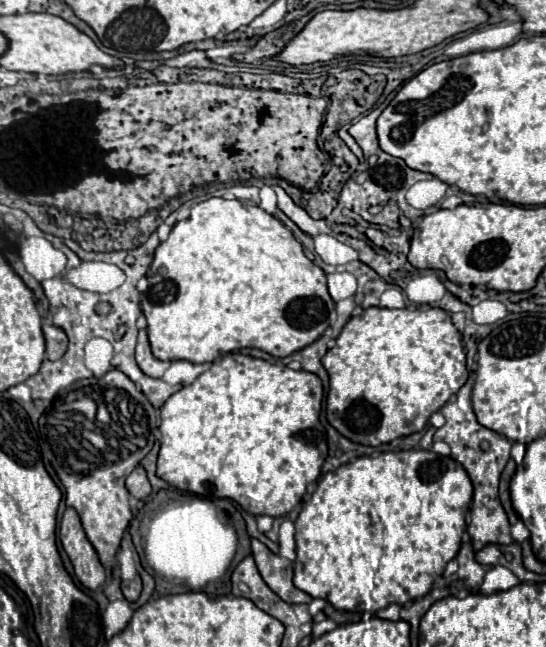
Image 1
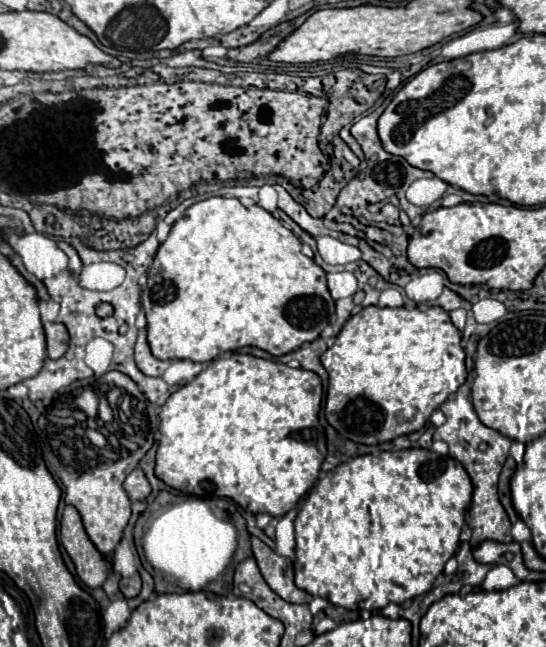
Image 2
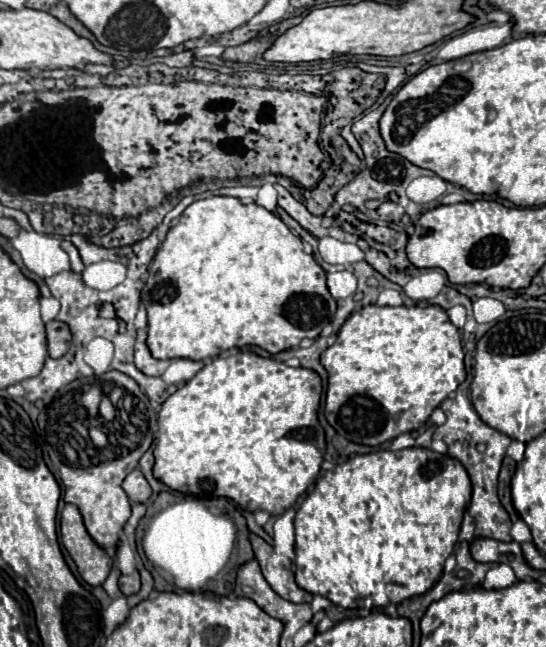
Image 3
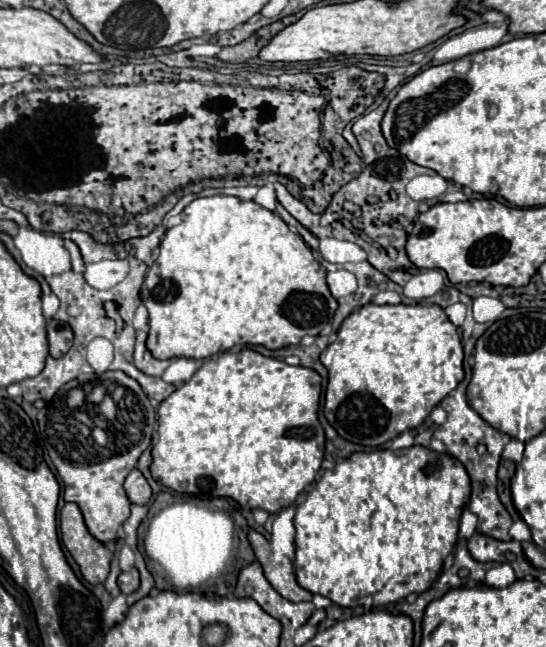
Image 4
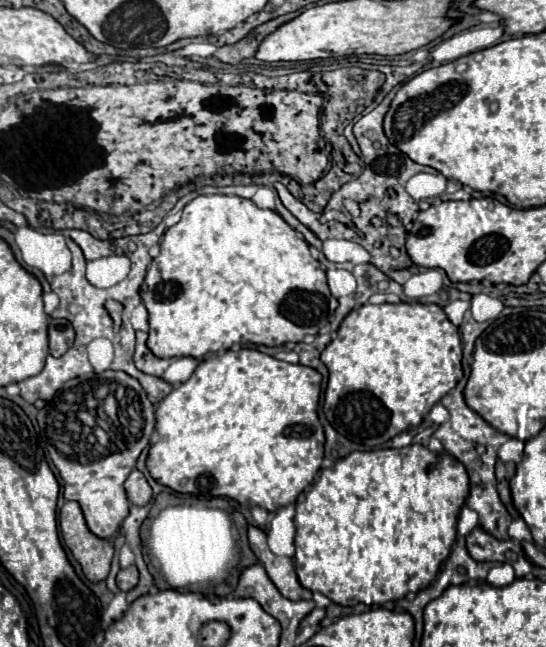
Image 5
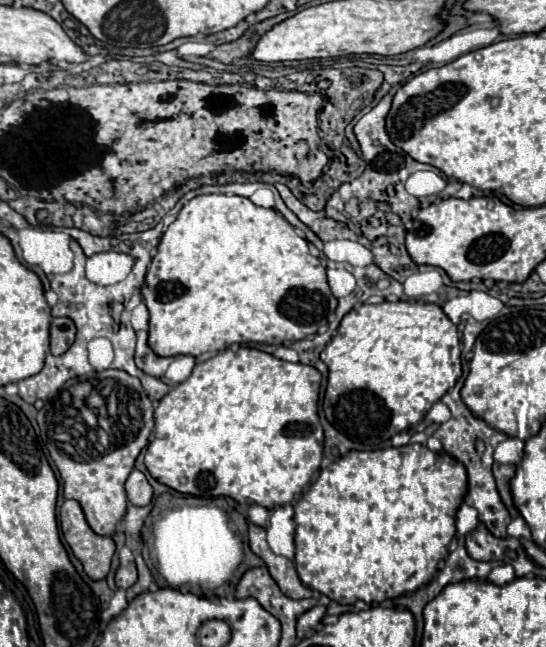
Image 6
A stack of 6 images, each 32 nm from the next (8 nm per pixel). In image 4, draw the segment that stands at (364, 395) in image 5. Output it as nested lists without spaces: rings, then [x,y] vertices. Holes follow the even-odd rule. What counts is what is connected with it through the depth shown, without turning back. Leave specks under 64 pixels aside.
[[[366,304],[360,310],[354,310],[342,322],[336,342],[330,344],[320,356],[320,362],[328,370],[324,416],[342,438],[362,446],[378,448],[398,434],[418,428],[428,418],[432,408],[438,406],[444,396],[448,396],[458,382],[464,380],[462,360],[464,352],[460,332],[440,306]]]

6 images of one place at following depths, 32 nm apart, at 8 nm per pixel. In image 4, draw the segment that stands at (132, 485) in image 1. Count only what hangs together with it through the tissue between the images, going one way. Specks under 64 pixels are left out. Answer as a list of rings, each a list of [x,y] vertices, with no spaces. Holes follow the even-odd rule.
[[[134,468],[126,480],[124,480],[124,490],[128,494],[128,500],[132,504],[146,504],[152,496],[152,490],[150,490],[150,484],[146,482],[146,478],[142,476],[142,472],[138,468]]]

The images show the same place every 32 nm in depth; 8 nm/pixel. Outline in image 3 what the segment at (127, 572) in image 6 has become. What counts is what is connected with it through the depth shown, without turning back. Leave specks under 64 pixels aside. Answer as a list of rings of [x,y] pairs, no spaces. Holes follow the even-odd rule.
[[[134,570],[128,576],[120,576],[120,582],[118,584],[120,584],[120,590],[122,590],[124,596],[132,596],[132,594],[136,594],[140,590],[140,576]]]

